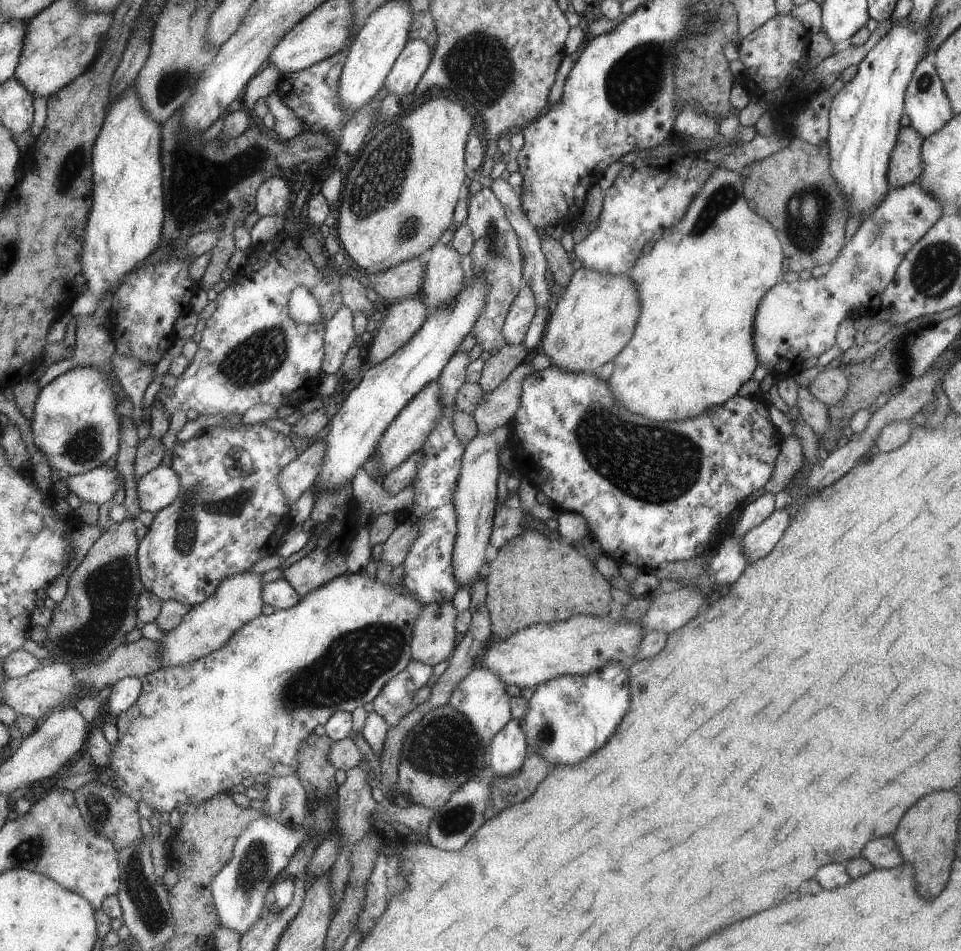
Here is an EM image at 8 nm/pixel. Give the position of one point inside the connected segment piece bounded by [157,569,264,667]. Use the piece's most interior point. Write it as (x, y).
(207, 626)

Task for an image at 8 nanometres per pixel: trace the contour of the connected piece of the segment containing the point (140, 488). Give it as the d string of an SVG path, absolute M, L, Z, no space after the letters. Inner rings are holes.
M163 465L156 466L147 474L141 475L136 486L140 510L154 513L171 504L181 489L179 476L170 466Z

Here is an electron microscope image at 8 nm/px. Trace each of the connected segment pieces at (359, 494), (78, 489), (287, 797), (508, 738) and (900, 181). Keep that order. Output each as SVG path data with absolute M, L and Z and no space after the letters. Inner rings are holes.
M359 468L351 480L351 492L353 498L359 502L359 526L365 526L365 522L383 513L393 512L401 514L411 506L413 500L413 488L407 484L397 494L385 494L380 482L371 478L365 470Z
M98 466L89 472L64 477L68 490L78 496L82 502L105 504L113 501L119 481L123 482L121 474L115 468Z
M272 776L265 782L267 795L262 807L269 818L289 828L299 828L306 816L306 800L299 779L289 776Z
M511 718L489 742L488 763L496 776L511 776L529 755L521 720Z
M907 125L898 130L897 142L887 167L887 186L891 189L913 183L921 174L922 135Z

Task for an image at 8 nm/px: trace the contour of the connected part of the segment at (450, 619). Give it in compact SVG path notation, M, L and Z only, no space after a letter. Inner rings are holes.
M451 602L423 606L411 626L410 660L433 667L450 656L459 638L454 628L455 616Z

